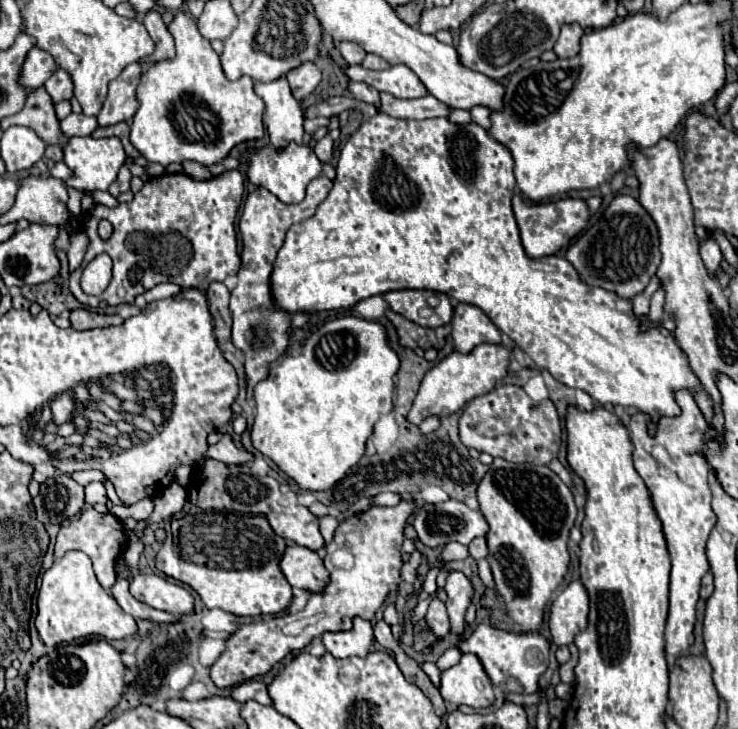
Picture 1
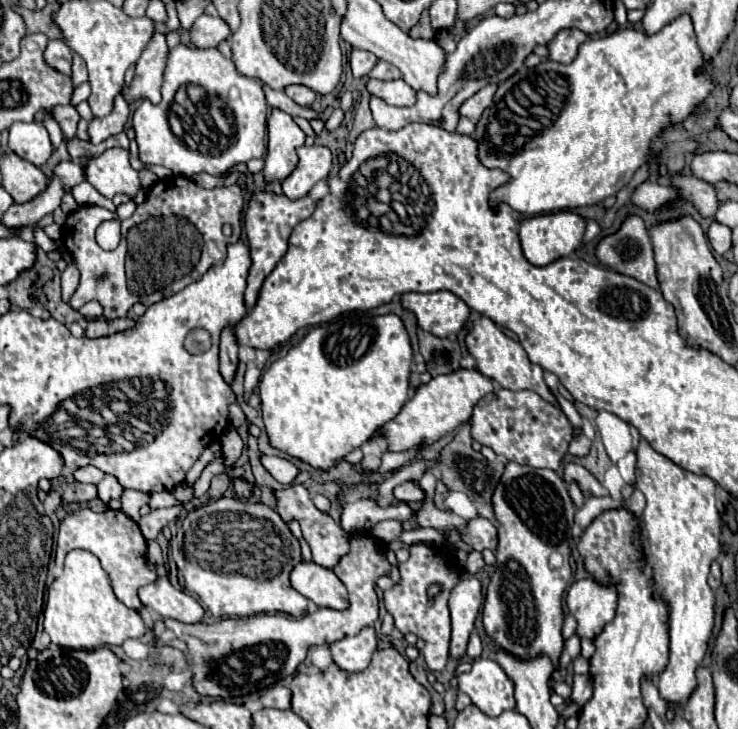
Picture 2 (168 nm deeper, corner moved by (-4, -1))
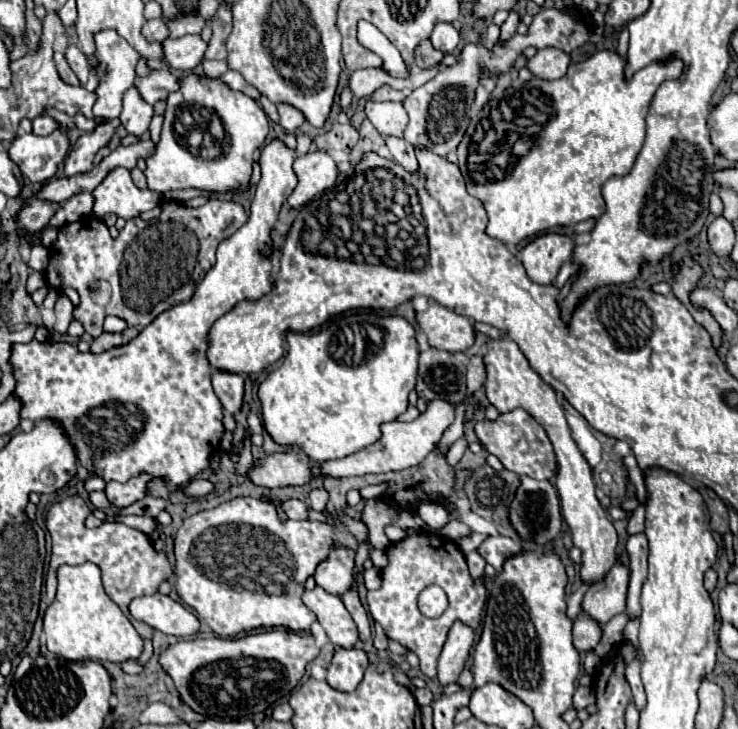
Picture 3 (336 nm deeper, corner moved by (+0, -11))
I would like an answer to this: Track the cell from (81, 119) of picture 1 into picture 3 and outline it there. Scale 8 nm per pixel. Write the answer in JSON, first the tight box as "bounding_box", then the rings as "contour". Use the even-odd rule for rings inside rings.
{"bounding_box":[32,115,58,135],"contour":[[[50,115],[36,117],[36,119],[32,121],[32,125],[34,125],[34,133],[36,133],[36,135],[50,135],[50,133],[56,131],[56,127],[58,127],[56,119],[52,119]]]}

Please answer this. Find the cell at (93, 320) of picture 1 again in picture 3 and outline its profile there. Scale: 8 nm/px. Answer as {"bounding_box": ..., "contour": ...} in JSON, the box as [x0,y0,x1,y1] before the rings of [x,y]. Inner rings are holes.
{"bounding_box":[90,327,138,353],"contour":[[[128,327],[128,329],[122,331],[122,333],[102,333],[100,337],[92,339],[90,351],[92,351],[92,353],[102,353],[102,351],[108,351],[108,349],[112,349],[112,347],[126,345],[126,343],[132,341],[136,335],[138,335],[138,331],[132,329],[132,327]]]}

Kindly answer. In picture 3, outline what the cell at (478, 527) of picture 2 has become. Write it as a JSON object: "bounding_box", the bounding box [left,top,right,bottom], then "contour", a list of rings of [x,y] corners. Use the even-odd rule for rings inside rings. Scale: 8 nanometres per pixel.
{"bounding_box":[478,535,522,573],"contour":[[[496,535],[496,537],[488,537],[484,539],[484,543],[478,547],[478,553],[484,557],[486,563],[490,563],[496,573],[502,571],[502,563],[512,557],[514,553],[518,553],[522,549],[522,545],[510,537],[502,537],[502,535]]]}

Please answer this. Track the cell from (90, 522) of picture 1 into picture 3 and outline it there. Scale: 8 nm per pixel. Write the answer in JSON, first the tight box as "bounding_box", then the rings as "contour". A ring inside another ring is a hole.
{"bounding_box":[46,495,172,639],"contour":[[[78,495],[68,497],[68,499],[60,501],[60,503],[54,503],[52,509],[48,511],[46,527],[48,527],[50,535],[52,535],[52,559],[50,559],[50,567],[48,567],[48,575],[46,575],[48,603],[56,595],[56,585],[58,585],[56,569],[60,565],[64,565],[64,563],[66,565],[80,565],[80,563],[92,561],[102,571],[102,583],[104,583],[104,589],[106,589],[108,597],[130,619],[130,623],[140,633],[140,637],[150,639],[152,637],[152,627],[142,623],[142,621],[136,621],[130,615],[128,605],[130,605],[130,601],[134,597],[156,593],[160,583],[172,575],[172,567],[170,567],[166,555],[154,551],[154,547],[152,547],[146,533],[136,531],[136,529],[132,529],[132,527],[128,527],[124,523],[102,523],[96,529],[88,529],[84,525],[84,521],[86,521],[86,503]]]}

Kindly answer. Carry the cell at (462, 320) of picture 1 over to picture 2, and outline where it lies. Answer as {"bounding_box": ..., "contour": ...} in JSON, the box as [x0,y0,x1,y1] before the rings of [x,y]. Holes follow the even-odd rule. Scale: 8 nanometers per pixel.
{"bounding_box":[466,317,560,407],"contour":[[[480,317],[478,321],[472,323],[472,331],[466,337],[466,347],[468,347],[470,355],[476,359],[478,371],[482,375],[486,375],[488,379],[492,379],[494,383],[498,383],[502,389],[510,389],[510,391],[530,389],[530,391],[536,391],[544,401],[560,407],[558,401],[556,401],[556,397],[552,395],[552,391],[544,383],[544,369],[540,365],[532,363],[528,359],[526,351],[522,349],[522,345],[518,341],[510,339],[508,335],[504,335],[492,319]]]}

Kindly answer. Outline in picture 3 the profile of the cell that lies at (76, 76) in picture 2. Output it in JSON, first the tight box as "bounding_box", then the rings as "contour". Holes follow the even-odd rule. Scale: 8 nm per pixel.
{"bounding_box":[66,45,90,85],"contour":[[[70,45],[66,49],[66,61],[68,61],[70,69],[76,73],[76,77],[80,79],[80,85],[86,85],[88,75],[90,75],[90,65],[86,61],[86,55],[76,45]]]}

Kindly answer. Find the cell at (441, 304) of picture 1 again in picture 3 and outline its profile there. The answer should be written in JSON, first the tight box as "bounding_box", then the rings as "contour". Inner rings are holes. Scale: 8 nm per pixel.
{"bounding_box":[416,303,474,353],"contour":[[[432,303],[426,311],[416,313],[416,321],[434,349],[456,353],[474,345],[472,321],[440,303]]]}

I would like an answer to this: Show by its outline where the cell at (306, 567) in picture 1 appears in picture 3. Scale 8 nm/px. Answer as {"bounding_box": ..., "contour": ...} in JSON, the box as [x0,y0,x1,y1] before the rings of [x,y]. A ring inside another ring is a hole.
{"bounding_box":[304,587,358,647],"contour":[[[314,587],[304,591],[304,605],[312,609],[318,617],[318,623],[324,627],[330,641],[338,647],[354,647],[358,641],[356,623],[352,621],[348,609],[342,599],[324,591],[322,587]]]}

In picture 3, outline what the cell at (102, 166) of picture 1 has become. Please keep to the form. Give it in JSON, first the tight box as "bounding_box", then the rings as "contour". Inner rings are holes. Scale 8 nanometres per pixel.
{"bounding_box":[92,167,162,219],"contour":[[[124,167],[112,169],[100,187],[92,191],[94,197],[94,215],[104,217],[106,213],[116,213],[124,219],[134,219],[142,211],[154,209],[162,203],[162,195],[156,191],[140,191],[132,179],[130,171]]]}

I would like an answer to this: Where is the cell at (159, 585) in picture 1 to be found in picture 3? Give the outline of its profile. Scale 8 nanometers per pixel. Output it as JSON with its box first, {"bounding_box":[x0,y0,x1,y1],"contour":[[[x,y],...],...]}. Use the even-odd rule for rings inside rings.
{"bounding_box":[130,593,200,637],"contour":[[[162,593],[136,597],[130,603],[130,613],[134,619],[174,637],[190,637],[198,633],[200,627],[198,619],[188,609]]]}

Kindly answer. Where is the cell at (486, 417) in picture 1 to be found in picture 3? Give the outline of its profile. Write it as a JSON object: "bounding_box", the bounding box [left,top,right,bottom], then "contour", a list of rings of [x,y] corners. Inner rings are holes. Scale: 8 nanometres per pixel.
{"bounding_box":[474,407,556,481],"contour":[[[516,407],[508,413],[500,413],[498,419],[490,421],[490,419],[482,419],[474,425],[474,433],[478,437],[478,441],[482,443],[482,447],[496,455],[500,459],[500,463],[516,473],[516,475],[528,475],[532,479],[548,479],[554,481],[556,477],[556,455],[552,449],[552,443],[544,431],[544,427],[532,417],[528,415],[528,411],[524,411],[522,407]]]}

